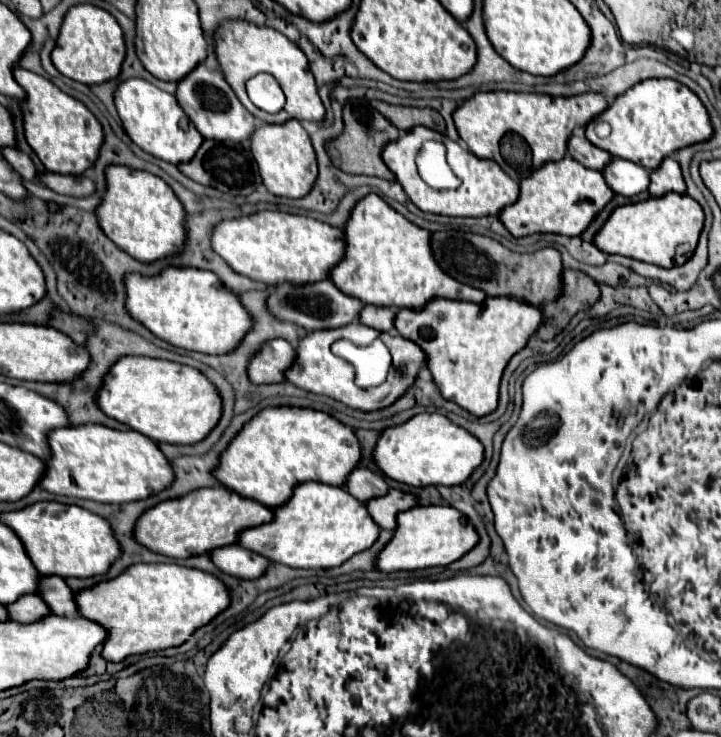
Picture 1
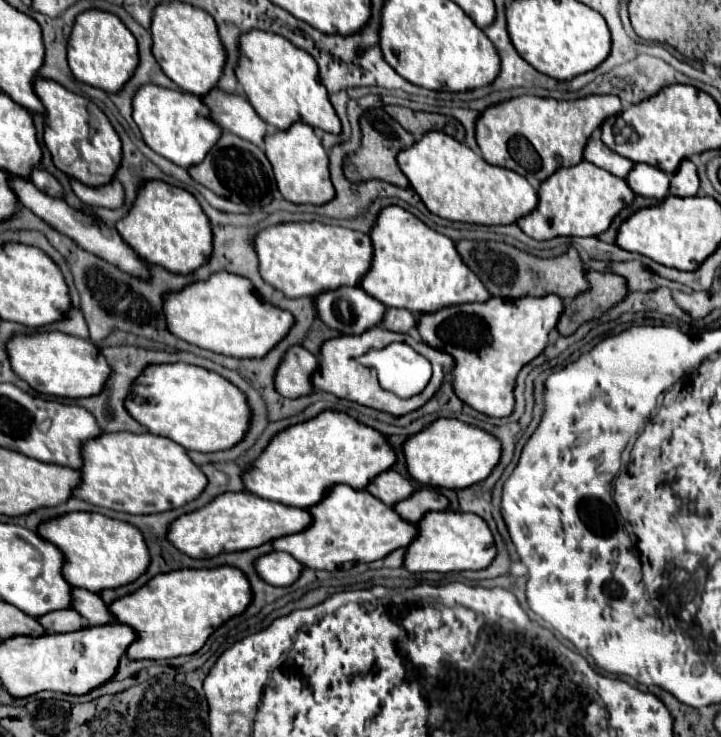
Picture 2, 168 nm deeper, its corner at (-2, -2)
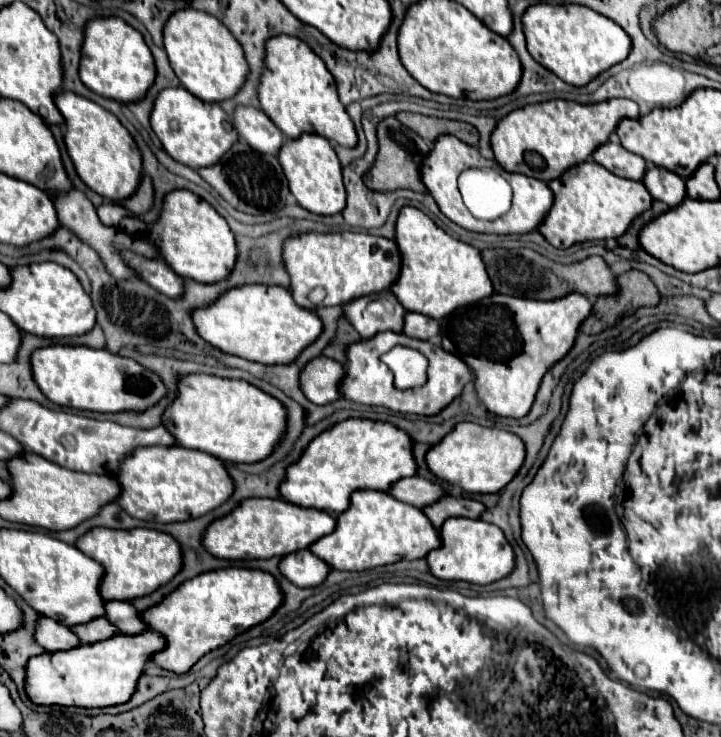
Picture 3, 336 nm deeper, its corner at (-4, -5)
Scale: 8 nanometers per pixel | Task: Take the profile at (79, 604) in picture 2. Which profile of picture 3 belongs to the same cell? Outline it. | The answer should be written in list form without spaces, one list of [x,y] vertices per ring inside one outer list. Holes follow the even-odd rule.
[[[105,602],[105,618],[123,634],[137,634],[147,630],[143,620],[139,618],[139,612],[129,602]]]

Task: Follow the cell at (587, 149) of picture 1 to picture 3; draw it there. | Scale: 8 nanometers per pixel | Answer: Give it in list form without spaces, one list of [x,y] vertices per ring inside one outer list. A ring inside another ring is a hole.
[[[609,140],[601,144],[593,152],[593,160],[603,168],[607,168],[609,172],[631,180],[641,180],[647,168],[647,162],[641,160],[641,156],[627,152],[617,140]]]

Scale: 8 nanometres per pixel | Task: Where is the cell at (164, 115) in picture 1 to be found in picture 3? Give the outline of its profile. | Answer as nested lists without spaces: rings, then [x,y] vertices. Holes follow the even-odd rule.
[[[165,88],[157,94],[153,112],[151,112],[151,128],[163,144],[163,150],[177,162],[189,168],[205,168],[215,164],[225,150],[237,140],[237,132],[233,128],[231,116],[221,110],[219,104],[209,104],[189,94],[185,88]]]

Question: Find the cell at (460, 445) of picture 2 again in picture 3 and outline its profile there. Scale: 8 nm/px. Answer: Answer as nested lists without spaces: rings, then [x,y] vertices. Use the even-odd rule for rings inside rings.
[[[473,422],[457,424],[439,444],[425,454],[427,468],[443,482],[459,484],[465,492],[499,492],[519,470],[525,458],[525,446],[519,436],[499,428],[485,428]]]

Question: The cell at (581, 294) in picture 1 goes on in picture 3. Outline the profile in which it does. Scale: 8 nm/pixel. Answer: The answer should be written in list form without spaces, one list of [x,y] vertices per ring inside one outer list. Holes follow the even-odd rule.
[[[629,270],[625,274],[619,274],[615,276],[615,282],[617,282],[617,288],[619,292],[617,294],[611,294],[611,296],[599,296],[595,302],[593,302],[593,310],[591,314],[583,320],[583,324],[579,326],[579,332],[583,334],[599,334],[603,332],[605,328],[611,328],[621,316],[627,316],[627,314],[633,314],[637,308],[641,306],[655,306],[659,302],[659,294],[657,294],[657,288],[653,286],[653,282],[647,278],[647,274],[639,272],[639,270]]]

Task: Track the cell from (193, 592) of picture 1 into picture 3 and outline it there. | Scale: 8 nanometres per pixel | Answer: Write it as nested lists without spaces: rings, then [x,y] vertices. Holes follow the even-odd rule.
[[[235,566],[203,572],[201,576],[183,582],[159,604],[141,612],[141,620],[165,638],[165,648],[155,652],[151,656],[151,662],[165,670],[185,674],[203,654],[223,646],[235,634],[259,624],[255,616],[267,620],[281,602],[281,590],[275,578],[267,572]]]

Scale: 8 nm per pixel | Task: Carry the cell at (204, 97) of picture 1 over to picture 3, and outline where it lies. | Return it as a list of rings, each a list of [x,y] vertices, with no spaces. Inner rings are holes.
[[[237,106],[233,114],[233,126],[251,148],[257,148],[259,152],[277,154],[285,136],[283,132],[259,110],[253,106]]]

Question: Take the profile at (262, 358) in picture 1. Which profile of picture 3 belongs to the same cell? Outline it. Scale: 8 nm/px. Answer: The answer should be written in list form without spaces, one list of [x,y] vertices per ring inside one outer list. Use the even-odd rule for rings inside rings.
[[[317,356],[301,370],[299,388],[309,402],[329,404],[341,398],[337,386],[343,376],[345,376],[345,370],[339,362],[325,356]]]

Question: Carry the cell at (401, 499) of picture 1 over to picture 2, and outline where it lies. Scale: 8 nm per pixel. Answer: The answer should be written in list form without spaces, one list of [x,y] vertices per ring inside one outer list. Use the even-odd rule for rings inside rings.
[[[419,489],[409,499],[399,501],[395,505],[395,511],[407,521],[419,523],[425,513],[429,513],[429,511],[445,511],[447,507],[449,507],[449,499],[445,495],[441,495],[439,491]]]

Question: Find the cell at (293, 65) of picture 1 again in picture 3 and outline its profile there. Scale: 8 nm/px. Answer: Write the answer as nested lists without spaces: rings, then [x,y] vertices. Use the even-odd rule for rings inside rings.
[[[279,34],[265,42],[265,70],[257,86],[257,98],[261,110],[287,138],[311,132],[347,148],[357,144],[355,126],[339,102],[335,80],[325,68],[325,62],[295,36]]]

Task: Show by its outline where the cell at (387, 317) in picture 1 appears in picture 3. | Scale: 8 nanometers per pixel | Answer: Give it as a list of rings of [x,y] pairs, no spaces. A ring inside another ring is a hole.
[[[407,312],[405,314],[405,324],[403,324],[403,334],[419,340],[431,340],[439,334],[439,320],[433,320],[423,314]]]

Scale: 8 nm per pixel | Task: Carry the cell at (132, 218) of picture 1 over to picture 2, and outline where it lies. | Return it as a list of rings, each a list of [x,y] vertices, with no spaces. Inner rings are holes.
[[[147,181],[139,189],[133,209],[115,227],[143,259],[171,273],[193,273],[211,257],[211,223],[199,201],[187,189],[163,181]]]

